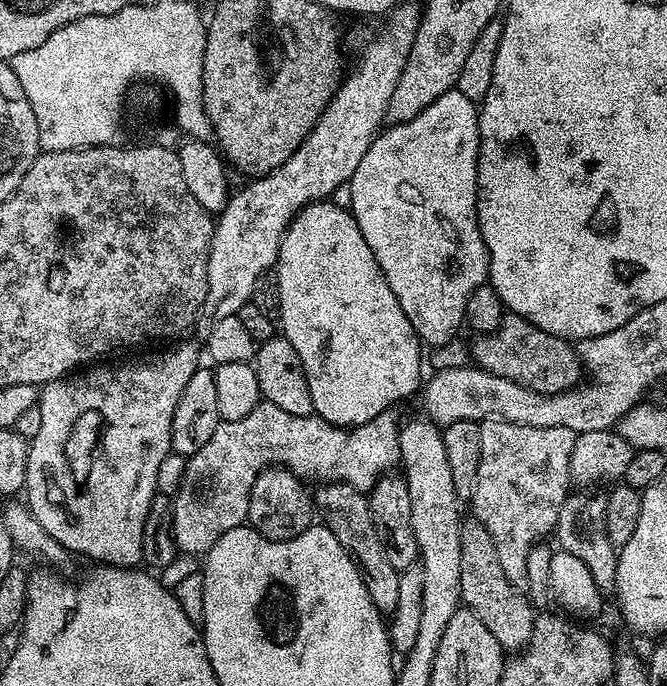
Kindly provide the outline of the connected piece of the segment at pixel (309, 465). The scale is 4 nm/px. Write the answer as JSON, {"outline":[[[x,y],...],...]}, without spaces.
{"outline":[[[261,402],[238,422],[221,420],[218,430],[210,437],[210,442],[202,446],[194,455],[184,461],[184,473],[180,475],[180,485],[172,502],[172,525],[177,549],[181,553],[203,557],[218,542],[226,530],[241,527],[248,518],[248,495],[262,470],[279,466],[290,469],[295,476],[305,482],[332,482],[349,484],[359,492],[367,493],[382,477],[393,471],[392,467],[400,464],[400,430],[395,411],[389,410],[378,414],[370,422],[357,428],[339,428],[315,414],[299,416],[289,414],[278,406]]]}

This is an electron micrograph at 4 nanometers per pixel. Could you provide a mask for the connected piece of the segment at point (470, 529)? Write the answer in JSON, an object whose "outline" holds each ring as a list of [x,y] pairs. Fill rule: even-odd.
{"outline":[[[475,518],[465,519],[460,526],[460,537],[462,538],[460,599],[463,607],[478,614],[478,618],[486,622],[486,630],[490,630],[490,634],[498,638],[501,648],[512,654],[527,648],[534,623],[532,601],[521,589],[512,585],[510,578],[506,578],[502,562],[498,562],[498,550],[486,526],[482,526]]]}

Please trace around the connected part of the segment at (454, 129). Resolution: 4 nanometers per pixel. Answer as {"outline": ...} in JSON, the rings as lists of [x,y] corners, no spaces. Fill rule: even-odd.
{"outline":[[[454,87],[446,94],[442,94],[442,98],[434,98],[434,102],[430,102],[426,110],[414,114],[414,118],[385,127],[372,140],[366,154],[362,154],[362,162],[358,162],[358,170],[354,170],[352,179],[346,185],[346,193],[348,192],[349,198],[352,199],[350,211],[358,222],[358,230],[362,230],[362,238],[366,238],[366,246],[370,246],[378,266],[382,266],[382,274],[386,274],[386,282],[390,282],[390,290],[394,290],[394,298],[398,298],[398,306],[402,306],[406,318],[410,318],[410,326],[414,326],[416,337],[425,345],[448,344],[455,338],[456,331],[465,327],[464,315],[470,294],[477,286],[488,280],[488,247],[484,245],[476,213],[478,174],[475,170],[479,157],[480,114],[477,101],[466,98],[466,94],[462,94]]]}

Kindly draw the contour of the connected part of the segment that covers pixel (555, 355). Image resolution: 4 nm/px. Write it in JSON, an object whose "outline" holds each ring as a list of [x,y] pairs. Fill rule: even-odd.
{"outline":[[[505,315],[500,329],[477,335],[475,339],[472,344],[475,367],[498,378],[506,378],[518,386],[526,386],[526,390],[534,390],[538,394],[558,394],[568,392],[581,383],[579,351],[569,341],[546,334],[546,330],[538,330],[538,326],[526,318]]]}

